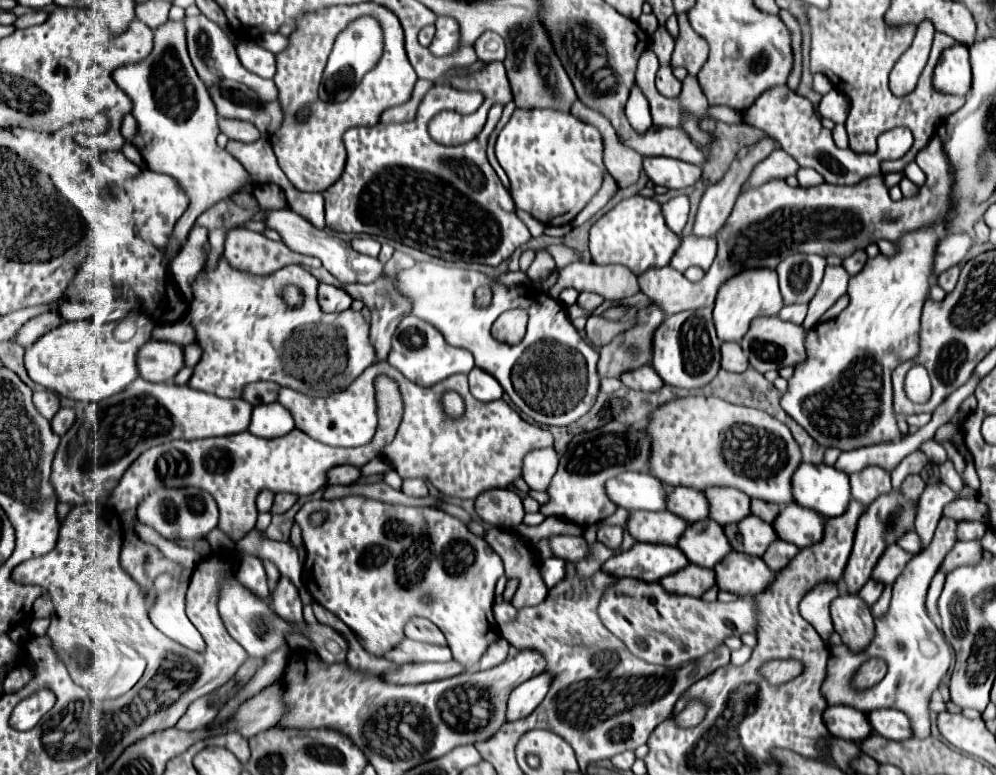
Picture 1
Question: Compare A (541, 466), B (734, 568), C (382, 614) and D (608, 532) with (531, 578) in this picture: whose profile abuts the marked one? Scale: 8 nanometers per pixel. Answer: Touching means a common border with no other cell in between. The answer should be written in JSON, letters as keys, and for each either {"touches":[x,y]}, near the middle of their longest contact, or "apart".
{"A":"apart","B":"apart","C":{"touches":[496,553]},"D":"apart"}

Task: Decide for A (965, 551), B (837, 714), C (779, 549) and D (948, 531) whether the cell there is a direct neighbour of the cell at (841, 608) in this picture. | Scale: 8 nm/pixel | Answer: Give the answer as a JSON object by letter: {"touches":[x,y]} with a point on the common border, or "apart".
{"A":"apart","B":"apart","C":"apart","D":{"touches":[868,642]}}

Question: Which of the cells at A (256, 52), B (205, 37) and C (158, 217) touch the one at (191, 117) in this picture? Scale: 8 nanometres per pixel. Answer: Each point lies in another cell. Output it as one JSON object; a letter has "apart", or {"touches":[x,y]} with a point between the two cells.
{"A":"apart","B":{"touches":[190,58]},"C":{"touches":[186,193]}}

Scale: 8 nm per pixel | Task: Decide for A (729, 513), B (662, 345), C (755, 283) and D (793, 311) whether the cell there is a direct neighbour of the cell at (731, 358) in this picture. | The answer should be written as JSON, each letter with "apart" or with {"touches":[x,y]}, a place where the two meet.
{"A":"apart","B":{"touches":[720,355]},"C":{"touches":[732,341]},"D":"apart"}

